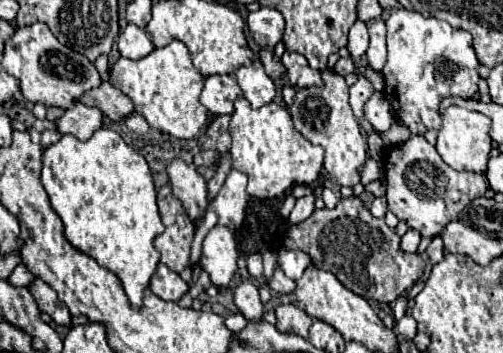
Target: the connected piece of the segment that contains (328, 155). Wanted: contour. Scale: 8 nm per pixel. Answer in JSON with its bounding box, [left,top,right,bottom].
[290,68,366,186]

